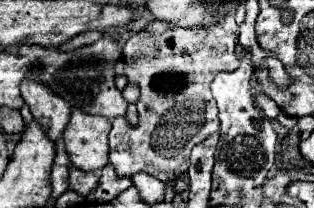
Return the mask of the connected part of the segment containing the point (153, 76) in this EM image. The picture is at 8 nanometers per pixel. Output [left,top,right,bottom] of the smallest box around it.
[109,24,239,182]

